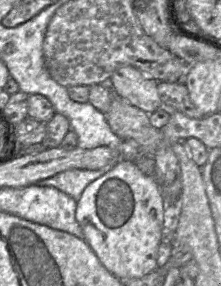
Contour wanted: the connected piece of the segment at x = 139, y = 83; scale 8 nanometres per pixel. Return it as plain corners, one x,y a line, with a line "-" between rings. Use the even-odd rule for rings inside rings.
131,65
118,67
111,76
113,92
151,114
162,106
158,82

